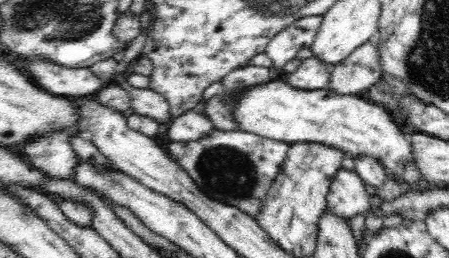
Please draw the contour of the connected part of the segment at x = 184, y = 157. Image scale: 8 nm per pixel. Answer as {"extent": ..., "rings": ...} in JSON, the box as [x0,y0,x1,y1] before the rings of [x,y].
{"extent":[164,127,289,219],"rings":[[[214,127],[199,139],[171,140],[164,153],[179,164],[203,195],[217,203],[235,206],[255,219],[281,171],[289,146],[288,143],[265,139],[246,131],[223,131]]]}

